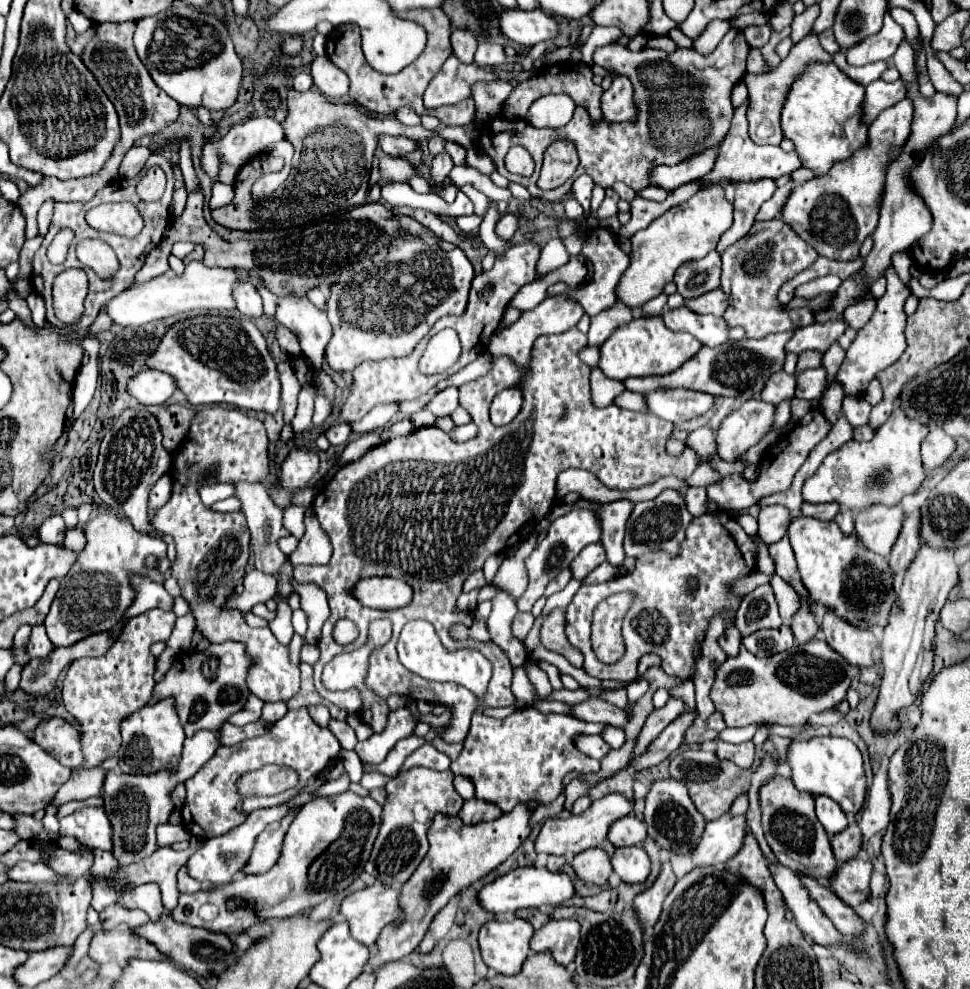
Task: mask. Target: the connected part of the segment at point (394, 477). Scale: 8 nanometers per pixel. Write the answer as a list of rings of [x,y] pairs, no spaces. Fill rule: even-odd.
[[[577,328],[563,332],[563,334],[553,334],[553,336],[539,336],[533,344],[531,350],[531,364],[527,370],[519,368],[513,364],[509,356],[497,356],[493,370],[487,376],[481,376],[473,382],[467,382],[459,388],[460,406],[471,412],[472,422],[479,426],[479,434],[473,440],[467,442],[453,442],[451,438],[445,438],[445,432],[439,428],[419,428],[415,430],[409,438],[399,438],[384,445],[373,448],[367,452],[361,460],[347,464],[341,468],[325,486],[323,490],[315,496],[313,500],[313,512],[325,530],[325,534],[331,540],[333,546],[333,556],[327,564],[323,566],[297,566],[293,568],[293,576],[299,582],[315,582],[319,584],[329,598],[329,608],[331,608],[331,618],[323,624],[323,636],[319,640],[319,650],[321,658],[313,666],[315,668],[315,688],[331,704],[337,704],[345,710],[359,710],[361,708],[361,694],[359,690],[345,690],[345,692],[331,692],[323,688],[321,682],[321,670],[327,662],[331,662],[337,654],[357,650],[359,646],[367,644],[367,632],[369,624],[373,620],[389,620],[392,624],[391,640],[375,648],[369,656],[369,672],[365,684],[377,692],[383,700],[387,700],[391,694],[399,696],[413,696],[413,700],[425,700],[431,704],[443,704],[445,708],[451,710],[451,720],[447,725],[448,730],[439,734],[441,740],[445,742],[463,742],[469,724],[471,724],[471,714],[477,708],[477,700],[471,692],[467,692],[463,686],[457,684],[439,684],[439,682],[429,682],[417,674],[411,674],[397,658],[397,638],[401,628],[415,618],[427,620],[437,628],[437,634],[443,638],[447,650],[461,650],[461,648],[475,648],[481,654],[487,656],[493,664],[493,676],[489,682],[489,696],[487,704],[489,706],[513,706],[515,696],[511,692],[511,664],[505,656],[505,652],[493,644],[493,642],[475,642],[475,640],[463,640],[455,642],[449,638],[449,626],[455,622],[461,622],[465,626],[473,624],[471,612],[457,612],[455,604],[457,598],[463,594],[463,582],[465,578],[477,570],[483,568],[483,562],[499,552],[509,550],[513,544],[521,542],[523,528],[535,528],[551,510],[553,506],[553,492],[555,492],[555,480],[557,474],[567,470],[567,468],[583,468],[593,472],[607,488],[611,490],[631,490],[631,488],[641,488],[645,484],[655,482],[661,476],[673,474],[683,480],[687,480],[693,470],[699,466],[701,456],[697,450],[691,446],[685,446],[685,450],[679,456],[671,456],[665,450],[665,442],[673,430],[673,424],[653,416],[653,414],[643,414],[643,412],[631,412],[623,410],[617,406],[609,408],[595,408],[591,406],[591,396],[589,396],[589,366],[581,362],[577,356],[583,348],[587,346],[585,334],[581,334]],[[505,388],[521,388],[523,392],[523,406],[517,418],[507,424],[507,426],[493,426],[489,420],[489,406],[497,390]],[[373,576],[391,576],[391,578],[401,578],[407,584],[413,586],[413,602],[405,608],[383,612],[383,610],[373,610],[365,608],[349,590],[349,584],[357,584],[363,578],[373,578]],[[335,618],[351,618],[359,626],[359,638],[349,644],[349,646],[339,646],[331,638],[331,624]]]

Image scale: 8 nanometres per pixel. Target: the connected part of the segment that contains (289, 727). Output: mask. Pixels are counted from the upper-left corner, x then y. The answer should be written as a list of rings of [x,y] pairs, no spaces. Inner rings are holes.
[[[299,708],[299,710],[289,710],[281,720],[277,720],[267,734],[251,738],[251,740],[243,740],[237,746],[221,746],[217,748],[215,756],[203,764],[203,768],[191,776],[185,782],[187,788],[187,796],[185,796],[185,804],[181,808],[181,818],[183,818],[183,826],[197,838],[215,838],[215,836],[223,836],[225,832],[231,832],[235,826],[243,824],[243,820],[247,816],[241,816],[241,812],[237,812],[237,804],[239,804],[239,796],[235,792],[235,780],[241,776],[241,772],[245,770],[257,770],[263,764],[281,764],[281,766],[291,766],[297,770],[299,774],[299,786],[295,788],[293,794],[278,794],[273,798],[251,798],[243,802],[245,814],[253,812],[265,806],[277,806],[281,802],[287,802],[293,799],[295,794],[299,794],[301,788],[305,788],[307,780],[313,776],[319,776],[329,762],[333,762],[333,758],[339,756],[339,742],[337,738],[331,734],[329,728],[321,728],[319,724],[315,724],[315,720],[309,716],[307,708]]]

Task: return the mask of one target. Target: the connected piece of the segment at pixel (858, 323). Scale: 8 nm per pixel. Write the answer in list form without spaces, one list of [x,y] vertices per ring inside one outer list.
[[[875,300],[857,302],[857,304],[851,304],[851,306],[845,308],[845,312],[843,312],[843,320],[845,320],[847,328],[859,330],[859,328],[869,320],[869,316],[873,314],[873,310],[875,310]]]

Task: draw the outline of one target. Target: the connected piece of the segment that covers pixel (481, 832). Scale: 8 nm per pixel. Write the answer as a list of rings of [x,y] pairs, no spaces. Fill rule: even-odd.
[[[517,804],[513,812],[503,814],[499,820],[487,822],[485,826],[465,826],[459,816],[435,816],[429,828],[431,850],[413,872],[413,876],[399,890],[399,908],[403,920],[385,926],[377,940],[377,954],[369,958],[367,968],[381,966],[411,954],[423,940],[433,916],[461,890],[483,878],[487,872],[507,860],[519,844],[531,834],[529,820],[539,804]]]

